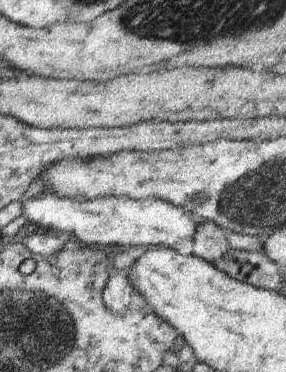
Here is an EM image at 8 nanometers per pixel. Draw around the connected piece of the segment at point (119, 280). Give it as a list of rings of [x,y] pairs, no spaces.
[[[114,268],[110,273],[102,292],[103,303],[112,313],[122,315],[124,311],[128,310],[128,307],[131,307],[130,299],[132,299],[132,293],[135,293],[135,290],[131,285],[127,271]]]

